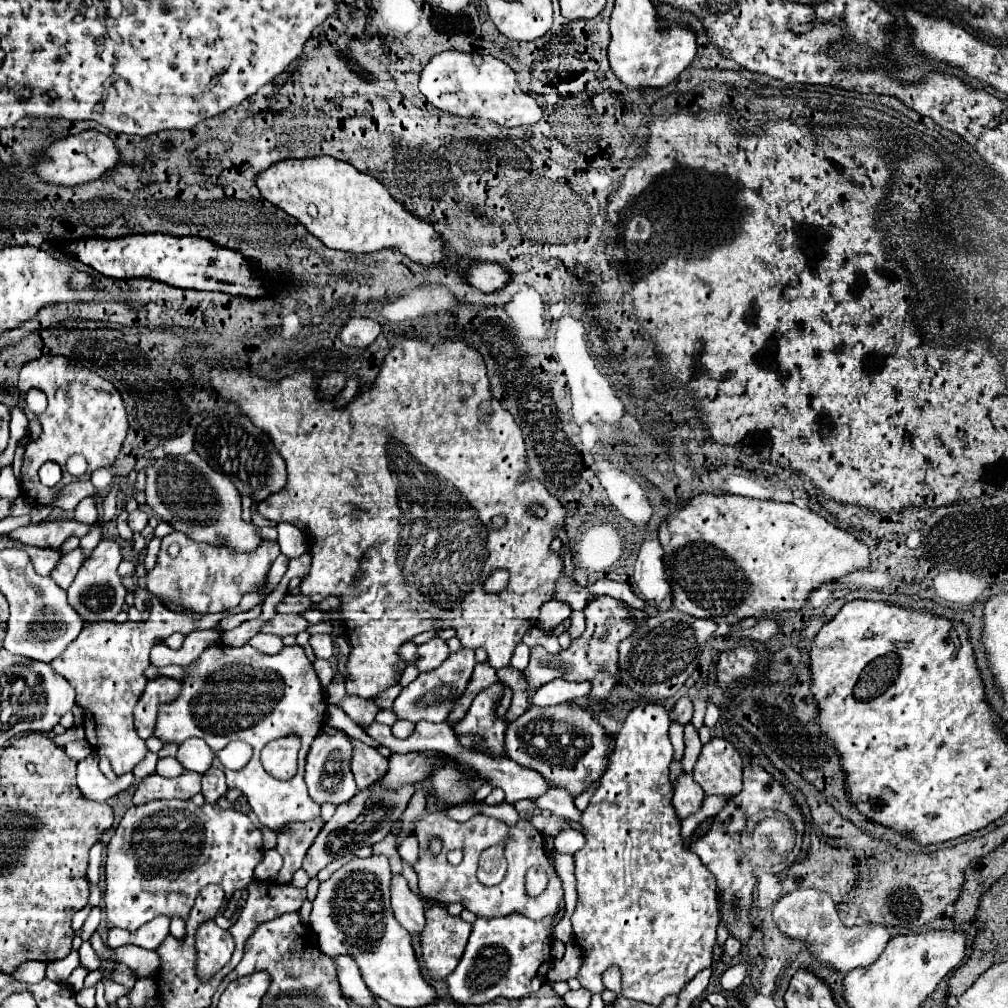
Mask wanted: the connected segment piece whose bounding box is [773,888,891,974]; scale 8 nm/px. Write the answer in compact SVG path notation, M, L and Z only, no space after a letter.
M813 888L789 892L783 898L779 898L777 904L773 906L773 920L779 926L779 930L785 932L787 936L809 942L811 952L823 964L833 966L841 974L847 974L849 970L853 970L857 966L873 964L891 938L887 926L867 924L867 926L847 928L847 926L839 924L835 904L831 900L825 900L825 898L829 898L825 892L819 892Z

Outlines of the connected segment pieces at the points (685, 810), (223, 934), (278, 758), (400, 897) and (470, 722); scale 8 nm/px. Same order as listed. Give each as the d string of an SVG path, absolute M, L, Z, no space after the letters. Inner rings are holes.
M683 774L677 780L675 794L673 794L673 806L675 806L675 812L679 814L679 818L685 820L685 818L693 816L695 812L699 812L703 806L703 798L705 798L705 792L691 778L691 774Z
M207 918L197 928L195 948L197 948L197 978L201 982L209 982L217 974L217 970L221 970L231 960L235 943L227 930L215 926L215 922Z
M297 734L271 740L261 750L261 764L271 776L279 780L289 780L297 772L299 748L301 748L301 740Z
M393 874L389 888L391 888L391 908L393 908L395 920L411 934L419 934L425 924L425 918L423 918L425 908L419 894L415 894L409 888L403 874Z
M501 682L481 690L475 696L473 704L469 706L467 714L459 722L453 724L453 730L459 736L461 734L477 734L477 736L481 736L481 740L477 740L473 746L475 746L477 752L481 752L481 754L485 754L489 758L507 758L507 754L505 754L505 730L507 730L509 722L503 716L497 716L497 706L499 706L503 694L505 694L505 684L501 684Z

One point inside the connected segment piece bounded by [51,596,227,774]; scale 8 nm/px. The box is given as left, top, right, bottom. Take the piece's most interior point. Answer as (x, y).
(105, 663)

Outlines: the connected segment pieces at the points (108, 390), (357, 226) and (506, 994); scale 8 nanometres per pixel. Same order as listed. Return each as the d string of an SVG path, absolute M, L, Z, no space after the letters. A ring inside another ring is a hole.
M41 356L27 362L19 372L19 394L25 394L27 390L37 386L47 394L49 404L47 410L37 416L43 428L41 436L29 442L25 448L21 466L21 496L27 498L31 506L51 506L63 486L77 480L89 480L91 470L115 464L115 458L119 456L123 440L127 436L129 420L121 392L113 386L113 382L101 378L89 368L81 368L75 360L69 360L67 356ZM73 454L81 454L87 460L87 472L83 476L73 476L65 468L67 458ZM47 460L53 460L63 468L63 478L53 488L45 488L37 476L39 466Z
M331 156L281 160L257 176L257 188L265 200L297 218L329 248L355 254L375 252L381 248L399 248L419 264L441 264L443 242L431 224L407 212L391 198L381 182L369 174L359 172L347 162L335 160Z
M560 909L557 910L555 914L549 916L549 918L545 918L543 922L533 922L533 920L529 920L529 918L525 918L525 916L521 916L521 914L511 914L509 918L477 918L475 922L473 922L473 930L471 930L471 936L469 936L469 942L467 942L467 948L465 948L465 954L463 954L463 958L461 958L461 964L457 966L457 970L453 970L453 974L449 974L449 978L447 978L447 984L449 984L449 992L451 992L451 998L457 998L457 1002L465 1002L465 1004L487 1004L487 1002L493 1002L495 998L523 998L525 994L533 994L533 992L537 992L539 988L541 988L541 984L545 982L545 978L547 978L547 972L549 972L549 968L551 968L551 932L549 932L549 924L552 923L554 915L558 915Z

